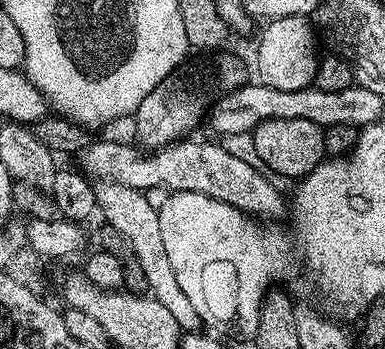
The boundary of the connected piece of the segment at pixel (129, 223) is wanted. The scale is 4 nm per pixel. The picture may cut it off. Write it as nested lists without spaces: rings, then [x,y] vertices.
[[[95,182],[95,204],[98,213],[103,213],[102,221],[106,225],[117,228],[125,240],[129,240],[129,248],[137,256],[137,264],[141,264],[141,272],[145,272],[145,280],[150,297],[165,304],[169,312],[173,312],[173,320],[177,320],[180,331],[195,332],[200,329],[199,313],[189,304],[185,292],[181,292],[181,284],[177,284],[177,276],[173,276],[173,264],[169,264],[169,256],[165,256],[165,244],[161,240],[161,220],[156,203],[151,203],[144,191],[129,188],[116,182]]]

